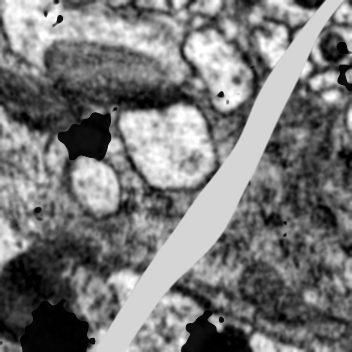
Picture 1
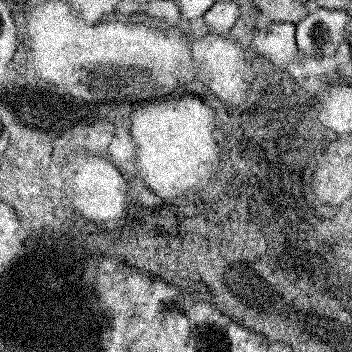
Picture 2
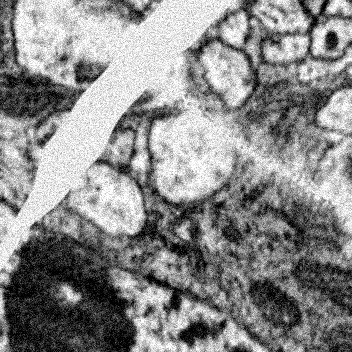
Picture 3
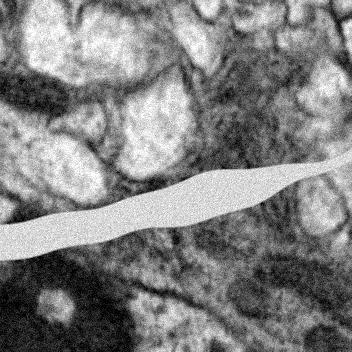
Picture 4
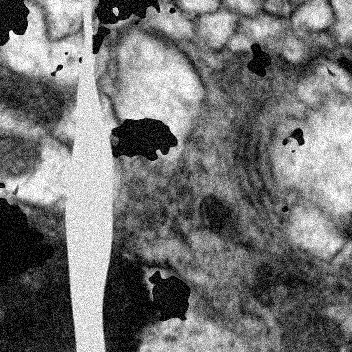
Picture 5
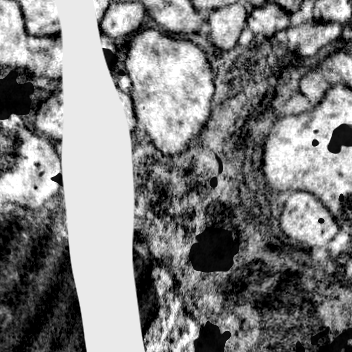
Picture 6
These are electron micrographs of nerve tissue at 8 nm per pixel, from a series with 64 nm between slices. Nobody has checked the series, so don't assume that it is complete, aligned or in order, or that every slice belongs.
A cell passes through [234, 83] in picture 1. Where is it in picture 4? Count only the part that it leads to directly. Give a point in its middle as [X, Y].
[201, 43]

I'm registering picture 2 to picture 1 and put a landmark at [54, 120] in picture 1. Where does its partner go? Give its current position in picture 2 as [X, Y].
[67, 129]

